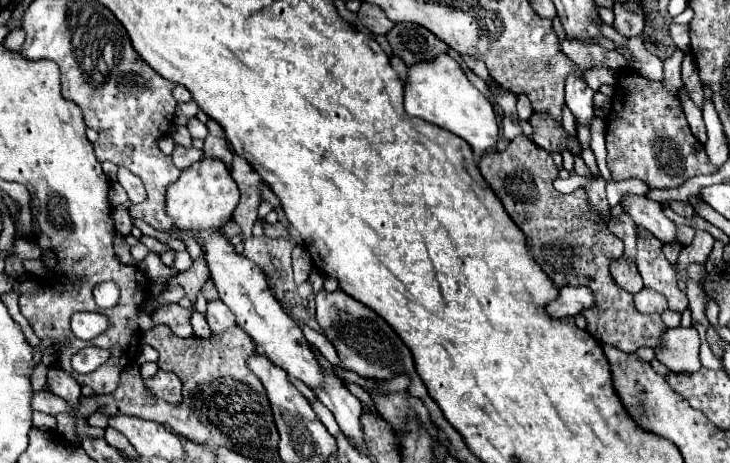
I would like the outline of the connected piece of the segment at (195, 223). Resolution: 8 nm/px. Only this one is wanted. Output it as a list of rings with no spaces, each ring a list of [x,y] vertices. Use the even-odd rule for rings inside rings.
[[[202,158],[194,166],[186,168],[180,178],[166,190],[166,214],[172,218],[174,226],[182,232],[200,230],[220,230],[230,218],[240,202],[240,192],[224,162],[216,158]]]

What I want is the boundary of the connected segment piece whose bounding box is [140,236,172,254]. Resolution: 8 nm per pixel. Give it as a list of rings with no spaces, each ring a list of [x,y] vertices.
[[[142,236],[142,238],[140,238],[140,242],[142,242],[142,244],[146,244],[150,252],[156,252],[156,254],[162,254],[162,252],[170,252],[170,250],[172,250],[170,246],[162,244],[160,240],[156,240],[156,238],[152,238],[152,236]]]

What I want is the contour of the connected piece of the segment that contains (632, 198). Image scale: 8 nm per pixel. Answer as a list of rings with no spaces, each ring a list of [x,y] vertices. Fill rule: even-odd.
[[[624,194],[622,196],[624,212],[638,224],[650,230],[660,242],[672,242],[676,236],[676,226],[662,214],[662,204],[648,200],[646,196],[638,194]]]

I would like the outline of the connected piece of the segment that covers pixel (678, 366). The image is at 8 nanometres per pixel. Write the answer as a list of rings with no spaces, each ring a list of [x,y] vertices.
[[[680,326],[680,328],[666,328],[662,332],[662,342],[654,352],[656,360],[660,360],[672,372],[696,372],[702,368],[700,358],[698,358],[698,350],[700,350],[700,340],[698,340],[696,330]]]

